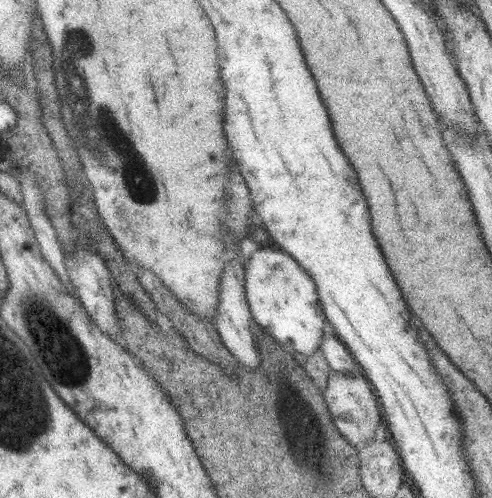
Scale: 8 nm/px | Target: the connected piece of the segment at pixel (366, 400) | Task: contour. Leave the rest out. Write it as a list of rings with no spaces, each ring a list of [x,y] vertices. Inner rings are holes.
[[[360,368],[350,372],[332,372],[323,392],[328,410],[342,436],[361,450],[371,440],[381,436],[383,425],[375,390]]]

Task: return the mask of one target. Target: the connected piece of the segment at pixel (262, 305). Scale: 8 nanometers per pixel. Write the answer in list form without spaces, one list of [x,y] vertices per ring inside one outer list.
[[[259,246],[250,256],[246,270],[246,296],[253,320],[288,350],[312,356],[322,346],[326,322],[315,282],[296,259],[283,250]]]

